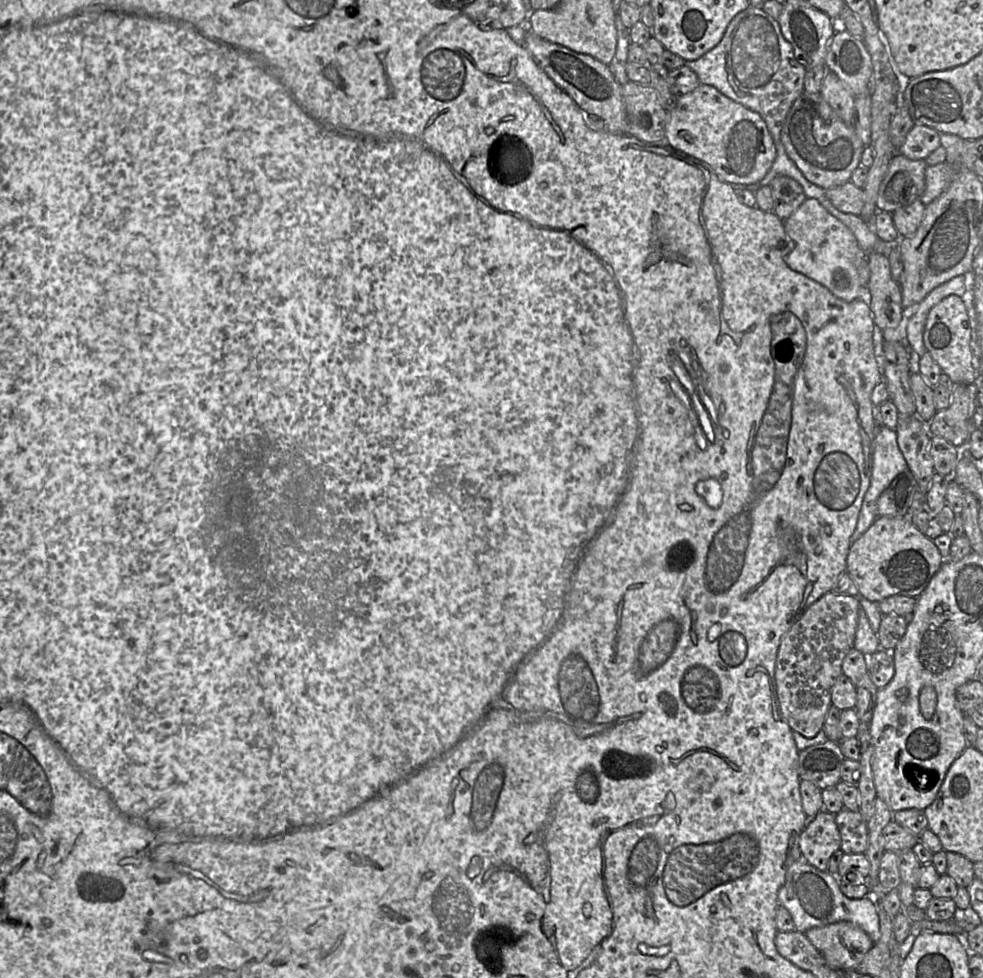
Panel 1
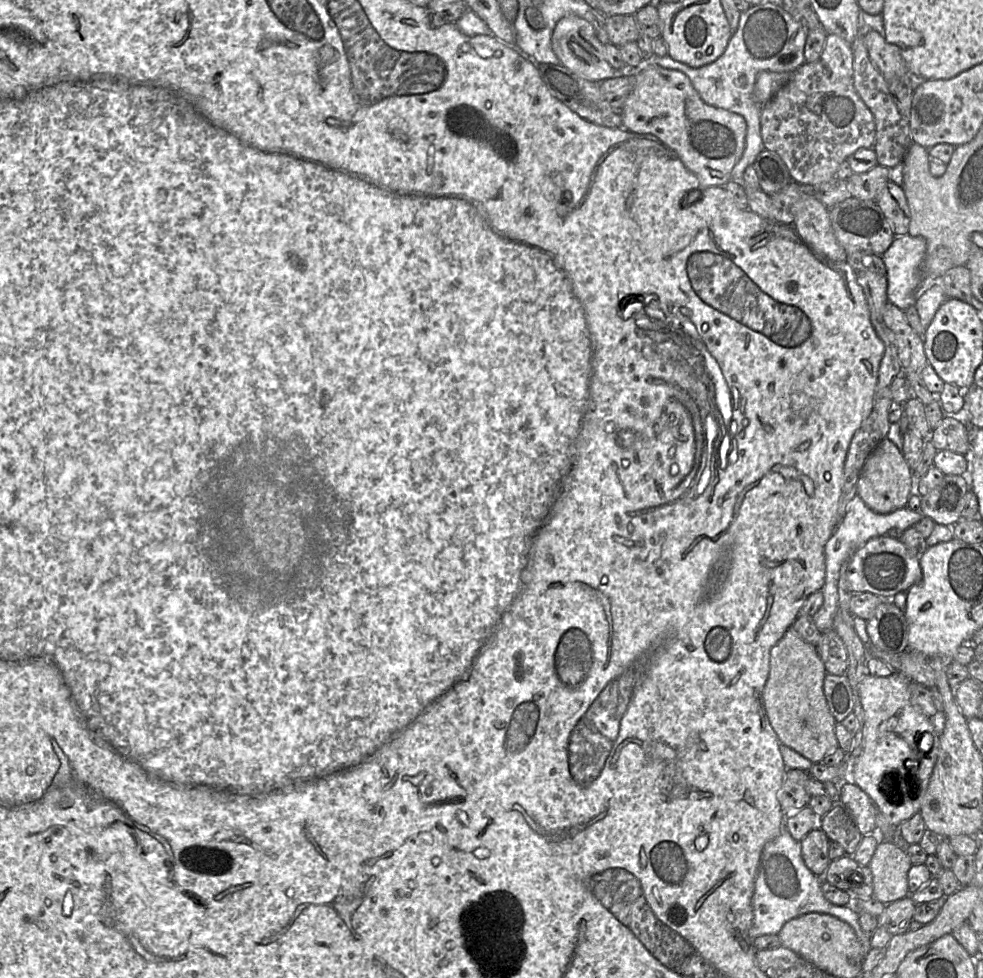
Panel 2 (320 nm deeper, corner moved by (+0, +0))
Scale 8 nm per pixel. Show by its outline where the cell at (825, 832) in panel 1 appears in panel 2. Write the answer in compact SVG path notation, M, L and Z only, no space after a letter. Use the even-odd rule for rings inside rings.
M821 828L811 830L800 842L801 854L807 868L817 877L824 876L830 859L829 839Z

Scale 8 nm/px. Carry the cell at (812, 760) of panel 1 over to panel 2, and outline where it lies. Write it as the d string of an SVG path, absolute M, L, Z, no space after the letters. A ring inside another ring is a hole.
M788 769L782 787L778 791L778 800L785 816L808 805L811 798L806 790L806 782L810 778L808 771Z

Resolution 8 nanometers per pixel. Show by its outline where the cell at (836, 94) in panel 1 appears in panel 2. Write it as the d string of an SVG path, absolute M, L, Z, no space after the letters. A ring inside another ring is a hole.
M827 34L820 60L835 79L853 78L851 44L836 34Z

